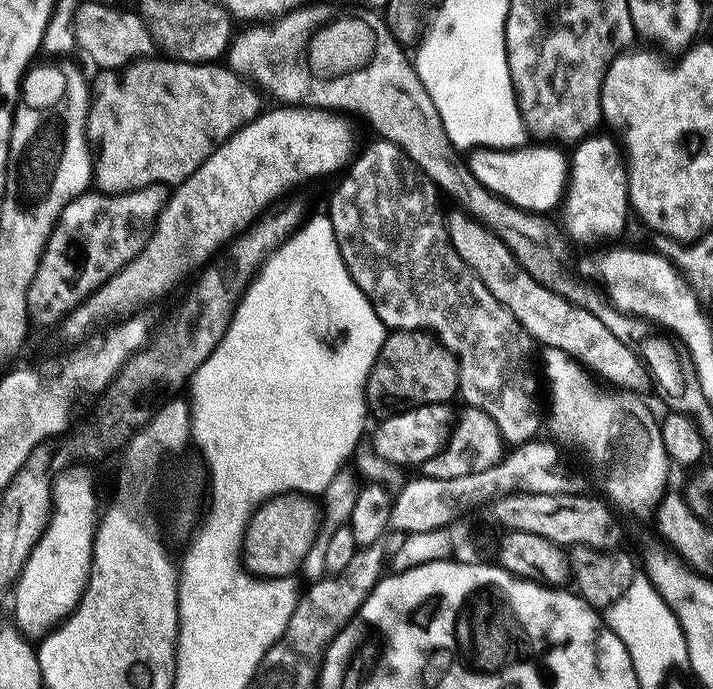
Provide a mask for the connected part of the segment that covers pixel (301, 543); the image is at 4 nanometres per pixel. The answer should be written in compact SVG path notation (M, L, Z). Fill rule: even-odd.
M286 492L282 496L272 496L265 504L256 509L244 531L244 566L249 572L258 577L278 579L291 577L299 573L303 566L303 559L310 553L314 546L316 536L321 533L322 508L316 504L311 495L298 492Z

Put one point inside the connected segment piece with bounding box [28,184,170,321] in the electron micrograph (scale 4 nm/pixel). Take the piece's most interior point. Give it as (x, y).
(96, 235)

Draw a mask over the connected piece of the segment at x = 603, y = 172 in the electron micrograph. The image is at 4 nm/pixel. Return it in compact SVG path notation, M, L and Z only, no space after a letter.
M593 134L571 149L570 171L562 195L565 230L574 239L585 240L588 244L618 235L630 217L625 157L611 135L600 135Z

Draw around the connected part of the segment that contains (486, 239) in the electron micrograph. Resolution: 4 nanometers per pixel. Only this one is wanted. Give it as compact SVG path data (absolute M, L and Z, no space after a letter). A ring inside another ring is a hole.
M449 211L446 223L454 250L458 250L458 258L462 258L462 262L466 262L466 266L470 266L484 283L486 290L490 290L490 294L494 294L494 298L518 318L537 345L562 350L593 377L609 380L604 382L617 389L644 394L648 384L650 388L650 372L644 369L643 362L631 352L627 343L620 341L603 325L601 317L592 313L591 307L574 304L569 297L561 296L557 289L547 288L541 280L535 280L531 271L516 261L516 255L508 245L468 213Z

